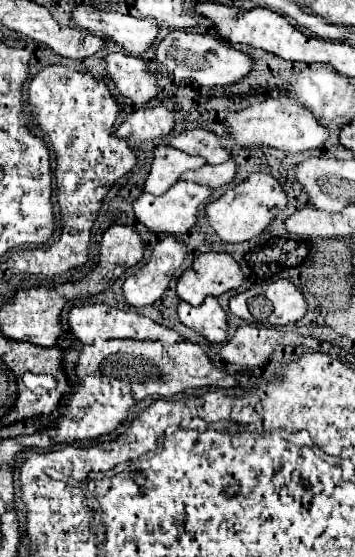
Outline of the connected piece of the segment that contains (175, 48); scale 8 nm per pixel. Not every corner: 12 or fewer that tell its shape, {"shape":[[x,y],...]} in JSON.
{"shape":[[169,33],[155,65],[173,81],[237,83],[251,57],[213,35]]}

